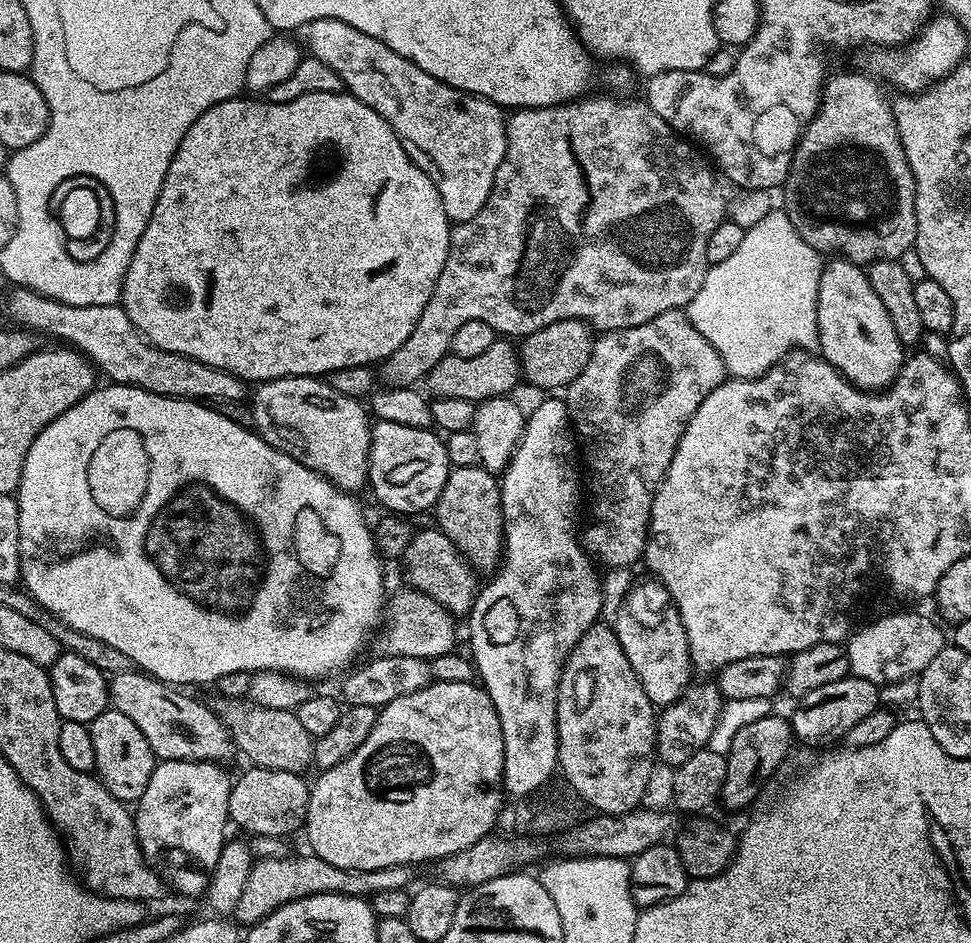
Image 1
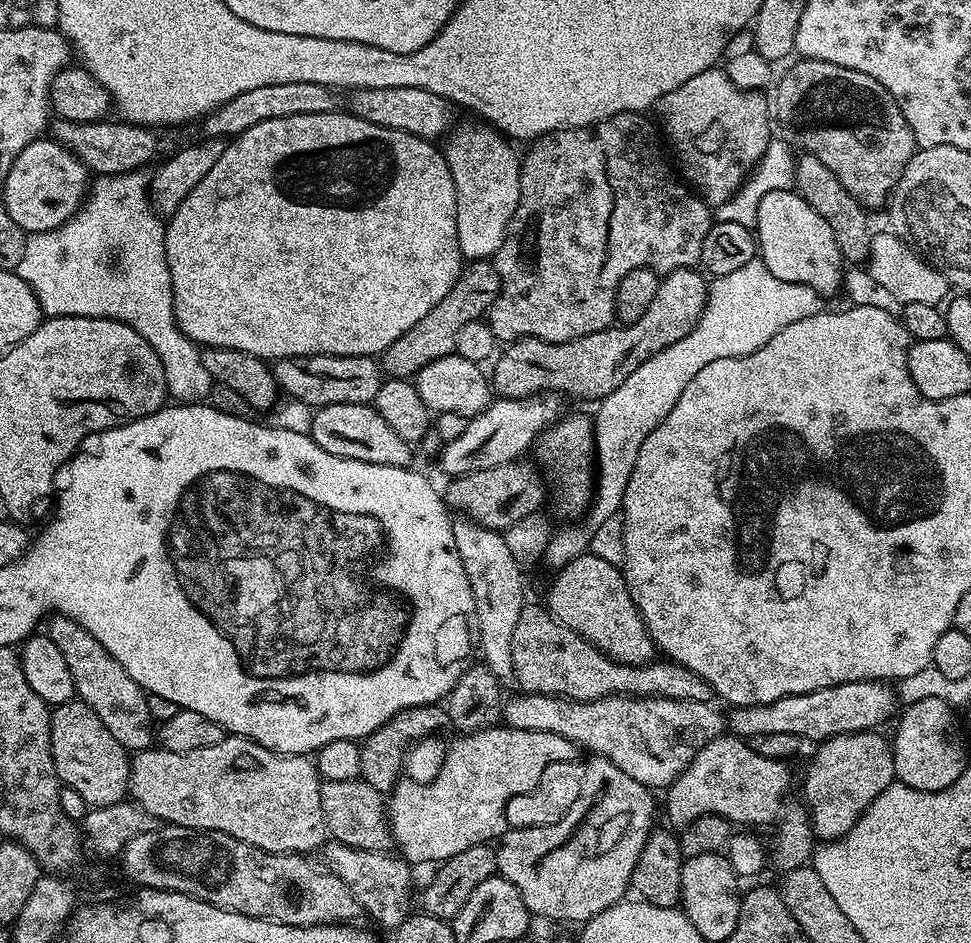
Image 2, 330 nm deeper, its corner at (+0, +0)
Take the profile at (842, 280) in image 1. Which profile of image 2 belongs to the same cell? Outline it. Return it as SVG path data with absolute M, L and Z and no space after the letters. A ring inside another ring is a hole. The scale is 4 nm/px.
M788 189L770 190L758 202L754 235L758 241L758 256L764 261L766 270L782 282L794 282L810 286L825 298L841 291L844 283L846 262L834 242L834 233L814 206L800 197L799 192Z

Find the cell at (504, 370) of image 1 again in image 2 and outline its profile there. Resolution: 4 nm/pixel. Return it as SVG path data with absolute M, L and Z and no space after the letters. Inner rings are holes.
M679 268L661 275L658 294L654 294L650 310L646 310L638 322L609 326L601 332L561 344L539 340L537 336L513 340L491 365L490 387L497 397L506 399L553 393L564 398L573 396L576 400L599 402L618 390L618 386L622 386L622 382L626 382L626 378L630 378L646 358L666 350L666 346L674 346L674 342L694 330L708 301L709 287L709 281L696 268Z

